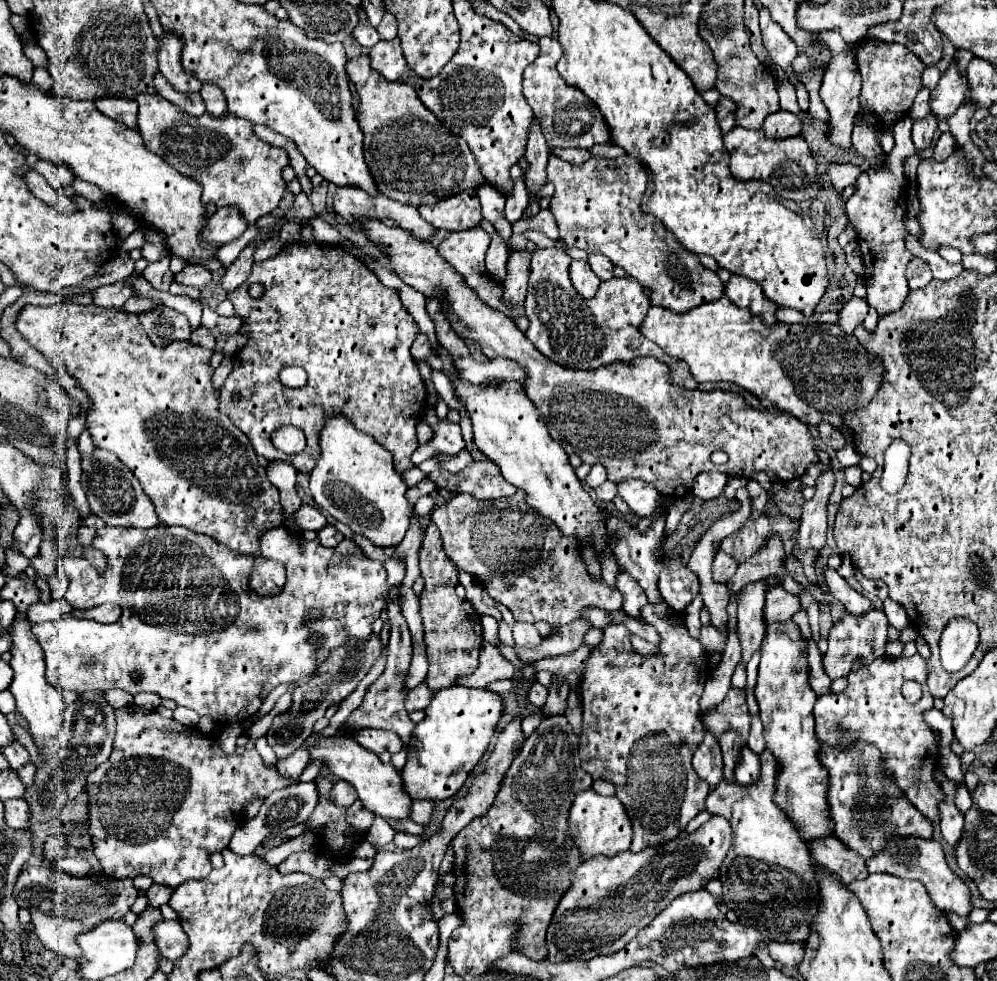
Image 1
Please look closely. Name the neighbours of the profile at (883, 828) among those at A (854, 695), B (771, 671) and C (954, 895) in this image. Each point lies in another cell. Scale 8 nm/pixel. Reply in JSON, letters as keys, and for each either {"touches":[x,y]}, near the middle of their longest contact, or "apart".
{"A":{"touches":[888,768]},"B":{"touches":[826,787]},"C":{"touches":[896,837]}}

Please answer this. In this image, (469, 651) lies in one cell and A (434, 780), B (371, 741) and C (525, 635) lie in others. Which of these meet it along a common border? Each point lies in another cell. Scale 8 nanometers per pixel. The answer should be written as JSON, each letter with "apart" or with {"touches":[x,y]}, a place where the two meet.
{"A":{"touches":[445,688]},"B":"apart","C":"apart"}

